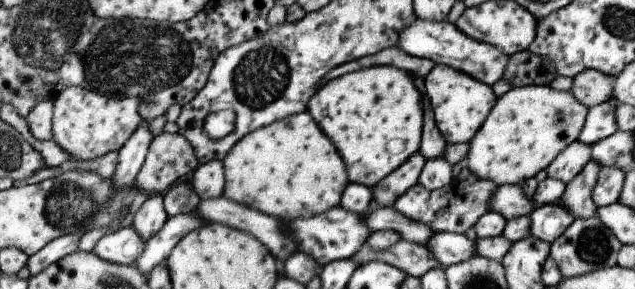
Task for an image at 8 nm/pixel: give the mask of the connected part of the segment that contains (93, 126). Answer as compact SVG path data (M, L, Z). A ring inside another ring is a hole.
M69 86L52 101L52 140L63 152L83 162L117 151L139 126L137 98L105 98L79 86Z

